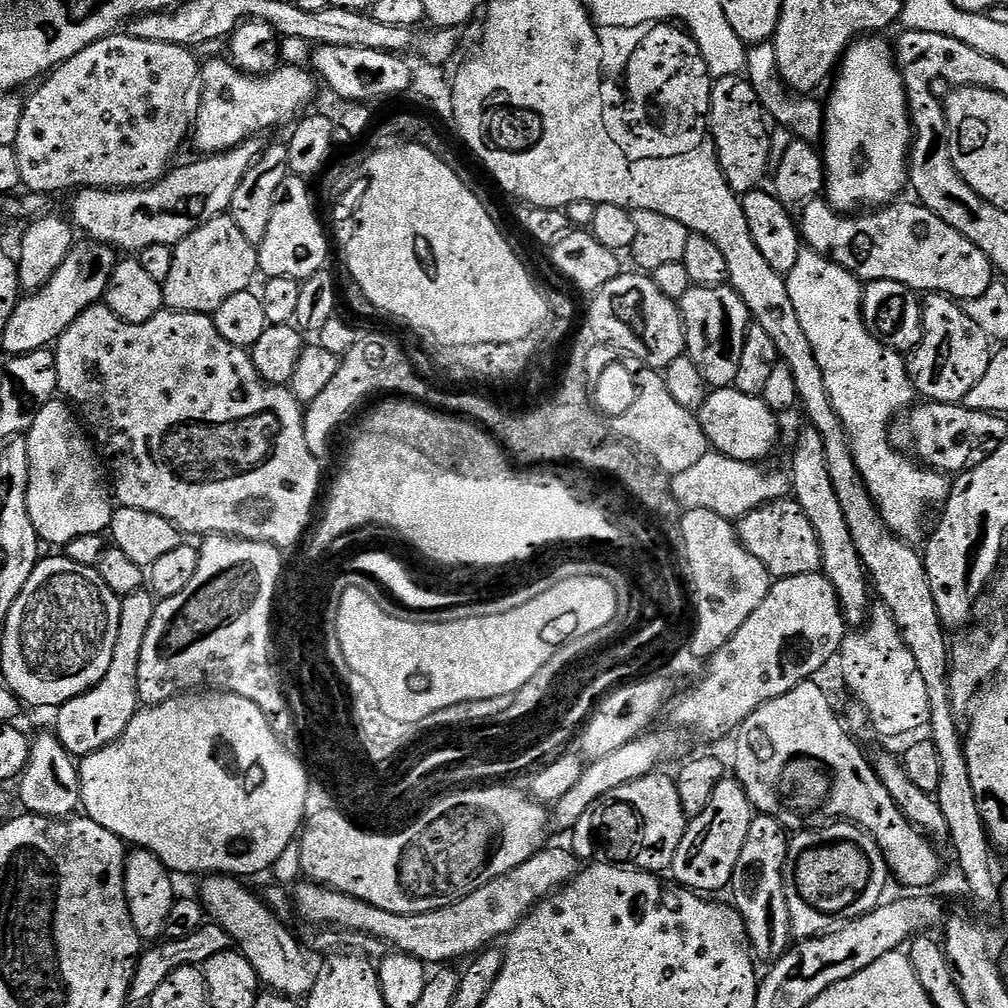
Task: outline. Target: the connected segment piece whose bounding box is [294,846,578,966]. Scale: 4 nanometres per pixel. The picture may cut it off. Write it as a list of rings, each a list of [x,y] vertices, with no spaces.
[[[545,846],[541,848],[539,852],[535,852],[535,854],[532,855],[529,860],[527,860],[526,862],[522,862],[522,866],[518,866],[514,870],[510,870],[506,873],[505,876],[499,876],[498,878],[494,878],[492,881],[490,881],[489,884],[487,884],[486,886],[482,886],[478,890],[474,890],[466,898],[462,898],[458,902],[454,902],[453,904],[451,904],[450,906],[446,906],[445,908],[430,910],[429,912],[423,912],[422,914],[390,914],[390,910],[381,910],[378,906],[370,906],[370,902],[366,902],[362,898],[354,898],[350,894],[342,894],[338,890],[328,888],[325,884],[313,884],[311,882],[303,882],[304,884],[300,884],[297,886],[296,896],[294,892],[294,908],[297,908],[297,910],[300,911],[300,916],[302,919],[309,920],[309,922],[312,924],[320,924],[316,926],[331,926],[333,929],[336,930],[341,930],[340,928],[345,928],[346,931],[357,932],[357,934],[360,936],[373,936],[374,939],[381,940],[381,942],[384,944],[392,944],[388,946],[391,946],[393,949],[395,949],[395,951],[407,952],[408,955],[413,956],[414,958],[418,958],[419,960],[423,960],[425,965],[444,966],[447,965],[449,962],[456,962],[452,960],[462,959],[461,961],[463,961],[465,958],[471,958],[483,952],[485,948],[489,947],[489,945],[491,945],[493,942],[496,942],[496,939],[498,939],[497,941],[499,941],[501,938],[507,937],[508,933],[511,932],[512,929],[515,928],[516,925],[519,924],[520,921],[523,920],[524,917],[527,916],[528,913],[531,912],[532,909],[535,908],[536,905],[544,899],[545,896],[551,896],[557,888],[563,888],[569,880],[573,880],[577,874],[577,871],[578,861],[575,854],[572,853],[571,850],[569,850],[567,847],[551,848],[551,846]]]

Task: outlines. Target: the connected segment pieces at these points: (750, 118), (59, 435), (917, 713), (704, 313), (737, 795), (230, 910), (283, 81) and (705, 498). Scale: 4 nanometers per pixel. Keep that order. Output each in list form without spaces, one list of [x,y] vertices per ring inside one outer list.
[[[743,75],[727,76],[721,80],[716,80],[711,85],[708,126],[712,134],[712,140],[716,144],[716,153],[718,154],[718,162],[722,166],[722,174],[726,178],[728,185],[737,194],[757,191],[763,185],[760,183],[763,182],[764,176],[766,180],[769,175],[770,124],[766,119],[763,106],[758,102],[758,94],[754,94],[754,86]]]
[[[53,398],[46,406],[42,406],[42,410],[38,410],[38,418],[34,418],[34,426],[26,435],[28,438],[28,445],[30,446],[30,486],[26,494],[26,506],[30,510],[30,522],[34,522],[34,530],[40,535],[41,541],[43,541],[45,545],[57,544],[57,546],[63,546],[74,542],[74,538],[86,538],[86,534],[99,536],[107,533],[112,523],[114,500],[110,495],[109,489],[108,492],[104,489],[104,476],[100,473],[100,464],[102,468],[101,457],[98,455],[93,441],[86,435],[85,425],[78,419],[77,413],[73,411],[63,399]]]
[[[883,604],[871,605],[868,623],[859,630],[845,635],[838,653],[840,676],[853,692],[855,703],[868,711],[868,723],[880,736],[908,736],[927,725],[930,702],[926,698],[926,685],[914,662],[914,654],[906,650],[902,634]]]
[[[731,286],[718,288],[693,287],[678,302],[680,317],[684,319],[686,354],[698,366],[709,389],[733,387],[738,378],[738,362],[742,359],[742,342],[748,332],[750,317],[746,302]]]
[[[734,778],[720,780],[718,786],[714,786],[714,794],[710,794],[710,802],[706,802],[706,810],[689,819],[688,829],[684,831],[682,842],[678,842],[678,850],[674,854],[671,879],[679,887],[697,894],[716,894],[712,892],[720,892],[723,888],[725,891],[732,883],[734,866],[746,842],[753,815],[753,806],[740,783]]]
[[[212,874],[200,888],[198,899],[205,913],[215,923],[221,924],[232,935],[233,945],[254,966],[265,989],[279,992],[289,998],[304,998],[312,991],[313,965],[308,965],[304,952],[281,917],[247,888],[243,879]]]
[[[227,59],[212,60],[201,67],[198,81],[200,109],[196,112],[196,124],[194,120],[194,136],[196,132],[196,144],[201,153],[236,148],[243,140],[264,134],[260,132],[280,128],[283,124],[291,125],[305,111],[303,108],[316,92],[317,77],[307,67],[284,66],[277,66],[267,75],[249,75]]]
[[[709,450],[707,454],[690,470],[682,470],[682,474],[671,477],[672,493],[681,509],[701,508],[710,510],[722,518],[733,522],[741,516],[769,504],[772,500],[783,500],[789,495],[790,480],[780,472],[767,472],[759,463],[747,464],[738,458],[724,456],[721,452]]]

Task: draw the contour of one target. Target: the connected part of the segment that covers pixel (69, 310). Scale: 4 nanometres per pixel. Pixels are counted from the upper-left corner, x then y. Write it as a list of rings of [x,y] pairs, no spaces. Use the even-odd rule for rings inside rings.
[[[87,238],[73,243],[70,254],[66,254],[66,262],[58,266],[54,278],[46,282],[39,292],[25,295],[16,303],[14,314],[10,314],[10,323],[6,325],[6,338],[2,341],[2,348],[8,351],[9,357],[25,356],[39,348],[48,348],[55,345],[61,334],[82,315],[85,310],[94,304],[99,304],[104,300],[104,292],[108,289],[108,283],[112,277],[112,272],[118,263],[118,256],[113,249],[106,244],[98,244],[95,240]]]

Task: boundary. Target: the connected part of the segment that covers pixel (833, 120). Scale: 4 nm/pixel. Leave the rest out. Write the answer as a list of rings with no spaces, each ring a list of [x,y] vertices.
[[[873,34],[857,39],[844,51],[844,59],[838,65],[838,75],[835,77],[836,85],[826,100],[824,113],[824,136],[822,142],[822,155],[824,157],[824,175],[826,177],[826,199],[831,208],[845,214],[855,213],[857,210],[868,210],[873,206],[887,206],[897,199],[896,196],[903,188],[909,187],[908,183],[908,157],[912,150],[912,118],[908,115],[908,91],[904,85],[904,79],[900,73],[900,66],[896,62],[896,54],[891,43],[884,41],[885,37]]]

